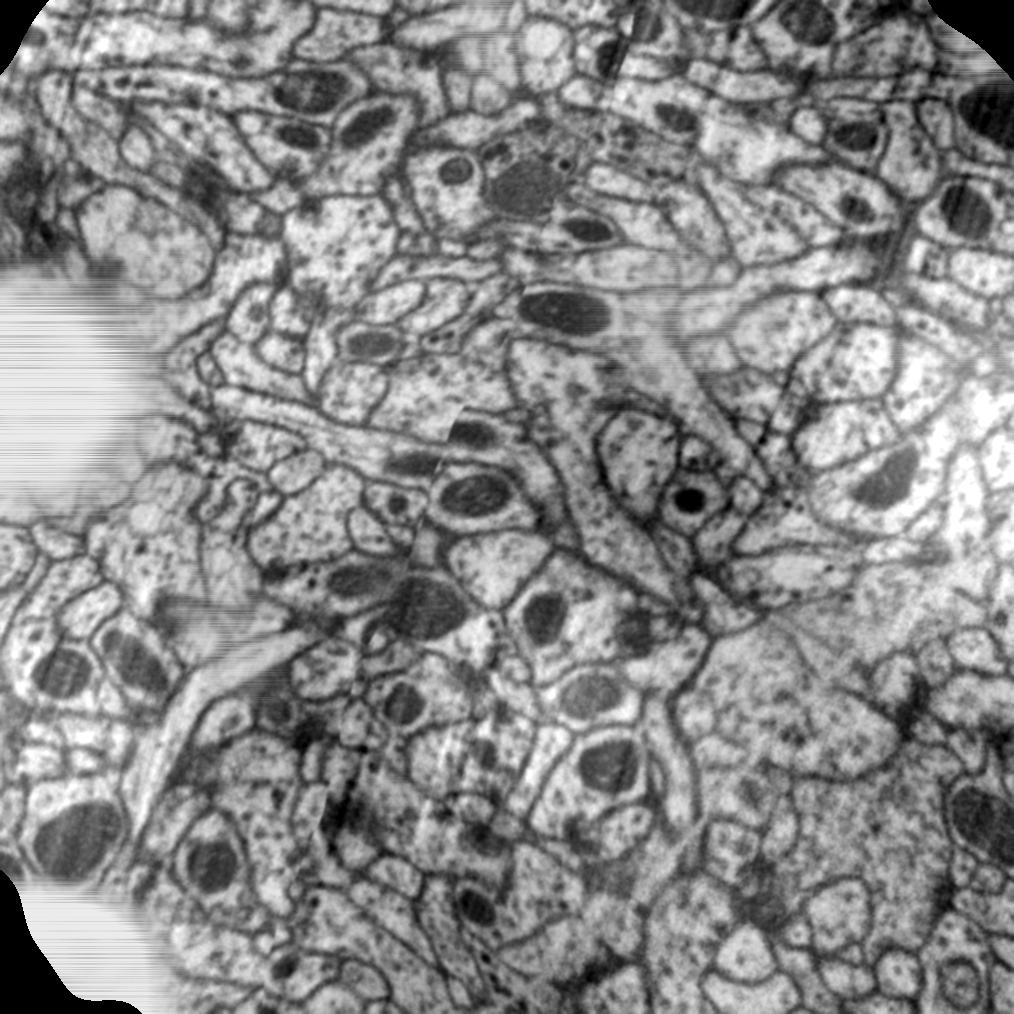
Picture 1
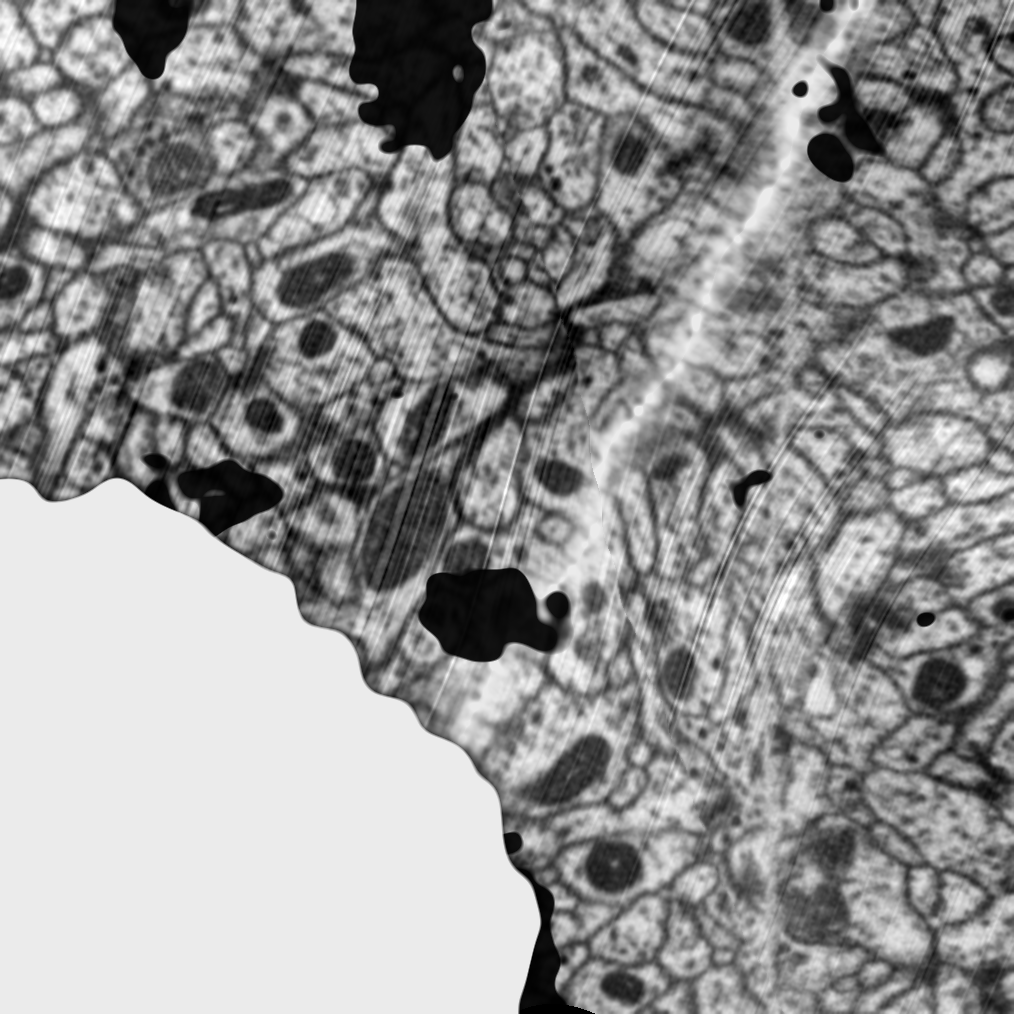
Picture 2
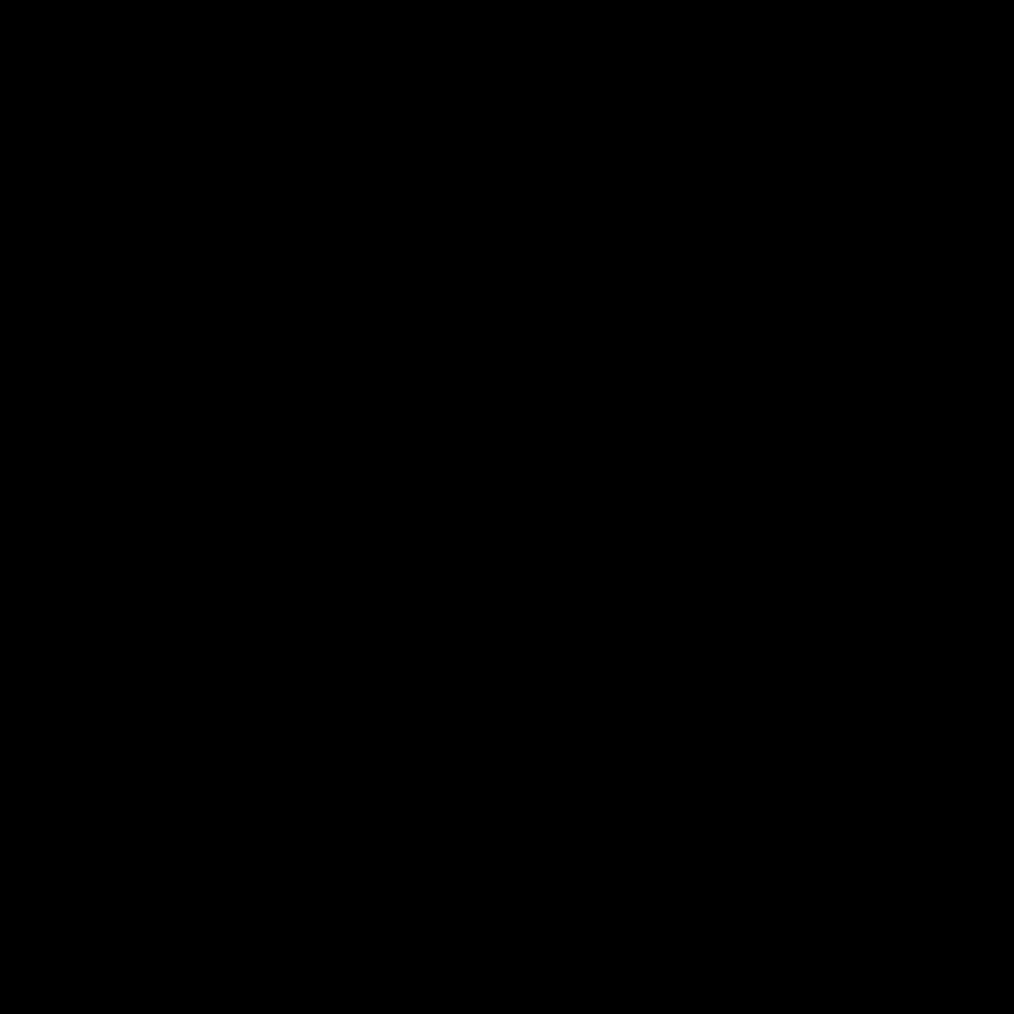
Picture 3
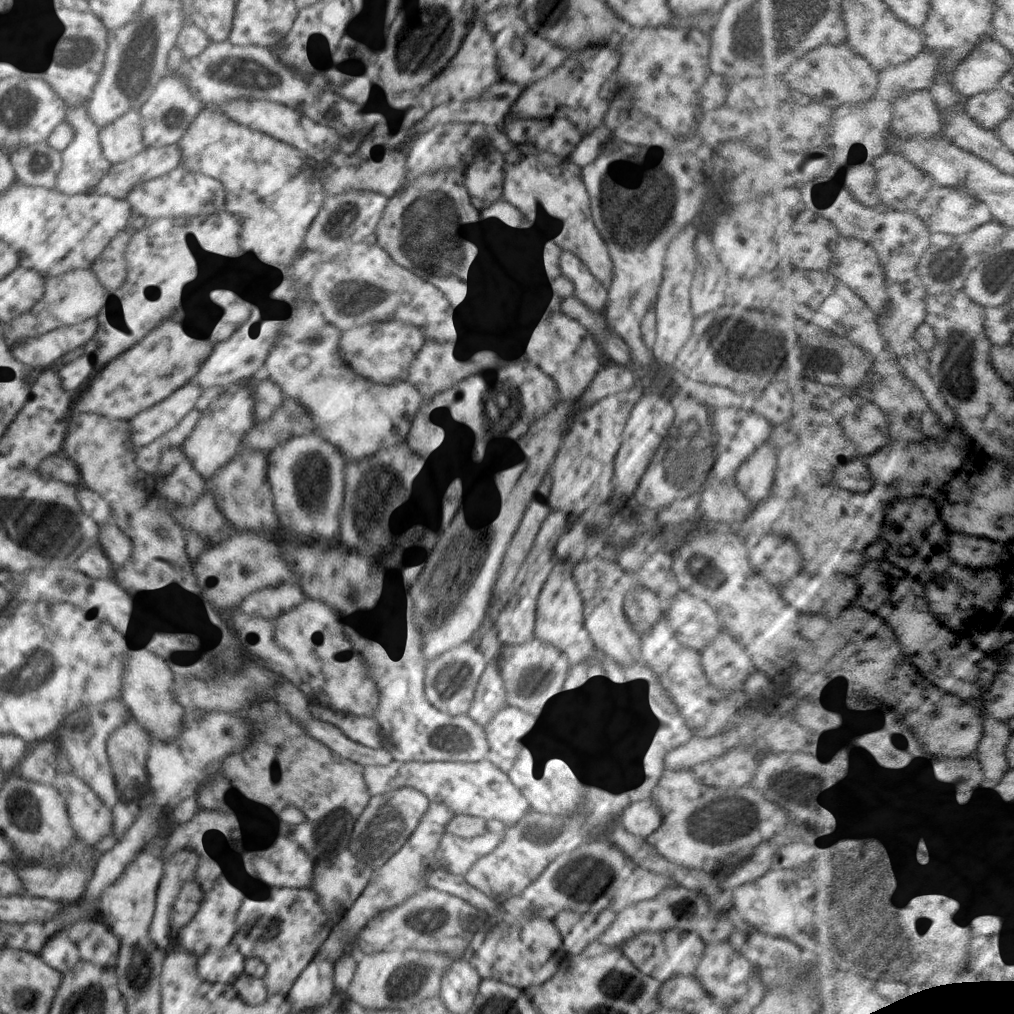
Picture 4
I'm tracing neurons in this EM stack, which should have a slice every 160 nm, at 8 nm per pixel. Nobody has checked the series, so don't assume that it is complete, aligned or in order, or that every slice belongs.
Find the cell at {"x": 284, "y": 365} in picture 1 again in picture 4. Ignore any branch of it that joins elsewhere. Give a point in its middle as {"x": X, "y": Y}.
{"x": 216, "y": 440}

